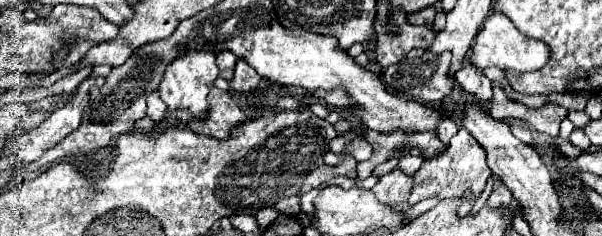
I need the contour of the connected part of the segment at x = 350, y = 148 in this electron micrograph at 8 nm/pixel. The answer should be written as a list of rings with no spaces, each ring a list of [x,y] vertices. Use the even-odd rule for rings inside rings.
[[[351,139],[345,145],[345,153],[351,155],[355,161],[367,161],[371,157],[373,149],[371,149],[371,145],[365,139]]]

